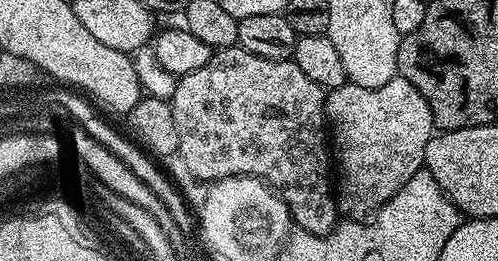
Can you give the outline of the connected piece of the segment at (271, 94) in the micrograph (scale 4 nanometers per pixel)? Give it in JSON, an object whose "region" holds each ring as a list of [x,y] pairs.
{"region":[[[223,47],[199,69],[180,76],[171,100],[175,129],[179,133],[177,155],[197,181],[216,181],[250,175],[268,183],[289,207],[292,222],[300,230],[329,235],[339,222],[335,183],[329,180],[331,139],[325,118],[326,88],[315,85],[292,59],[271,61],[255,57],[242,47]]]}

